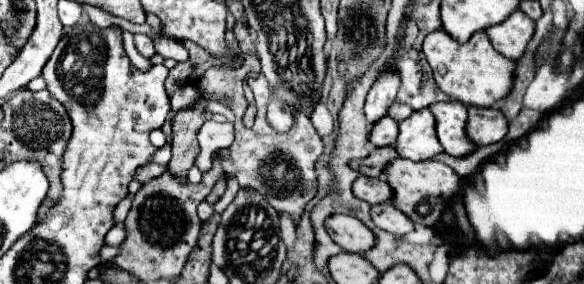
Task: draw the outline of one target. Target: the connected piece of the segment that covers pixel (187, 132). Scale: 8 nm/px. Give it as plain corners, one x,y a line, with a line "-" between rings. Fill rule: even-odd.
198,97
192,105
186,109
180,109
172,121
172,159
168,163
168,171
172,177
180,179
180,183
186,181
190,167
194,165
194,159
200,151
196,133
204,125
204,111
206,111
208,97

